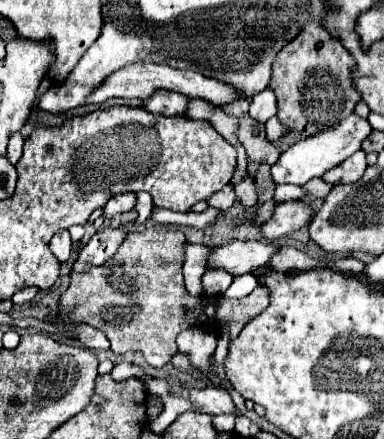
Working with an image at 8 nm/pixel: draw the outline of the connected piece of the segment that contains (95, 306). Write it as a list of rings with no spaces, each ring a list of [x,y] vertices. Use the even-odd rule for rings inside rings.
[[[161,225],[129,231],[117,253],[105,261],[105,265],[71,275],[71,285],[59,297],[59,313],[71,323],[85,323],[103,331],[111,341],[113,353],[125,355],[129,351],[141,351],[147,363],[157,369],[171,363],[177,353],[177,335],[193,325],[219,329],[227,321],[231,339],[235,339],[245,323],[265,311],[269,305],[267,291],[257,287],[247,297],[227,299],[219,305],[215,319],[207,319],[203,315],[203,297],[191,297],[183,283],[183,247],[183,231],[169,231]]]

